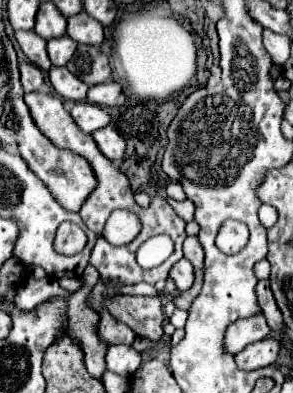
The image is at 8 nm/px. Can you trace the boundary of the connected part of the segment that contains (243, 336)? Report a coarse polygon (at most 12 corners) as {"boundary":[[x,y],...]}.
{"boundary":[[263,316],[227,328],[223,348],[235,356],[271,330]]}

